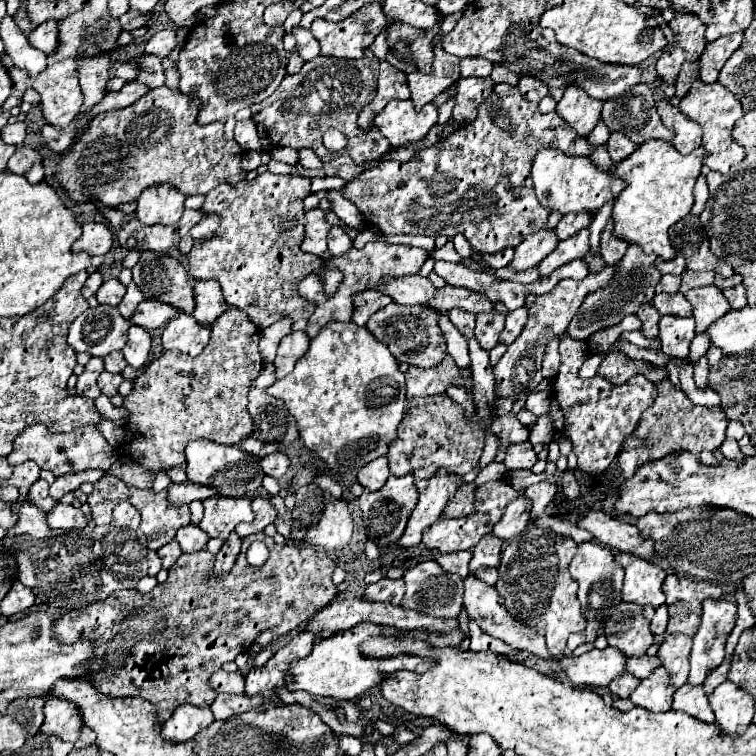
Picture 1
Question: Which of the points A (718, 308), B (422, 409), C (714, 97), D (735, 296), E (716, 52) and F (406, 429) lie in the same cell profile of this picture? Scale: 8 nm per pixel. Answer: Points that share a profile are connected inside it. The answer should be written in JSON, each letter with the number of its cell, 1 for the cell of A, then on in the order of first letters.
{"A":1,"B":2,"C":3,"D":4,"E":5,"F":2}

